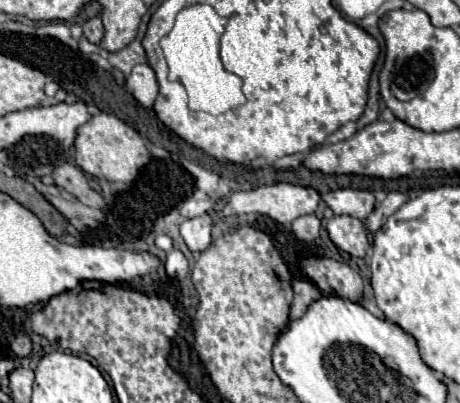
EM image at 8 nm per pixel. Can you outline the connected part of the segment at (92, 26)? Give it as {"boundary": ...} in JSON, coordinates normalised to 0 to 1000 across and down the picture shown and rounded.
{"boundary":[[[215,42],[193,47],[189,57],[180,57],[180,87],[193,97],[193,107],[215,112],[224,97],[224,57]]]}

